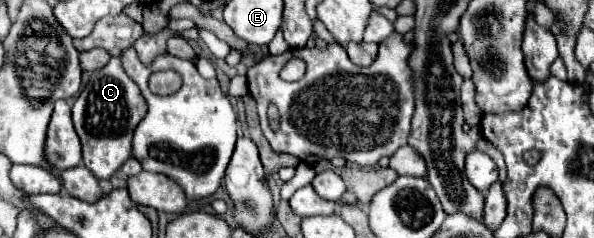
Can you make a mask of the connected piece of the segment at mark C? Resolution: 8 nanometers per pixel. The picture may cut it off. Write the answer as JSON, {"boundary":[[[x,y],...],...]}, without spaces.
{"boundary":[[[120,56],[110,58],[104,68],[90,76],[90,82],[72,106],[72,118],[82,140],[82,162],[98,180],[110,180],[110,176],[130,158],[132,136],[140,120],[146,116],[146,110],[146,100],[136,82],[126,78],[126,72],[120,66]]]}

